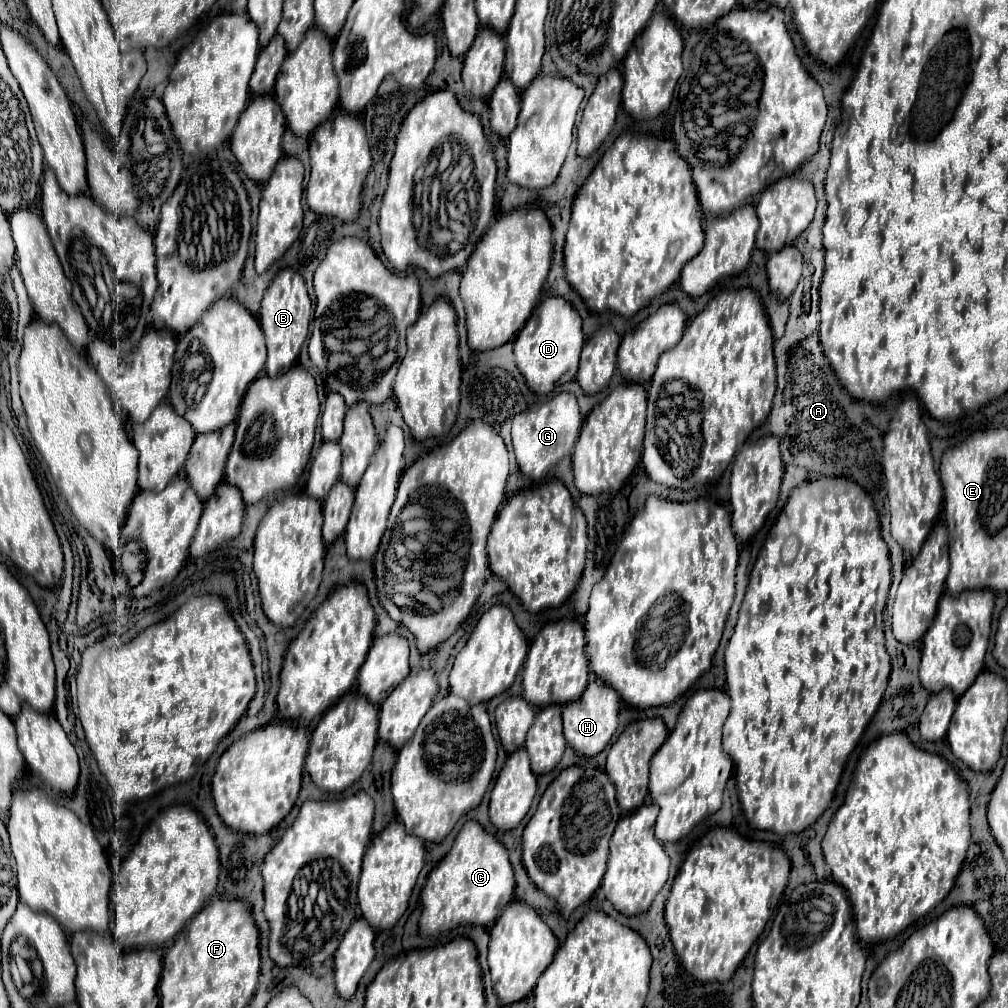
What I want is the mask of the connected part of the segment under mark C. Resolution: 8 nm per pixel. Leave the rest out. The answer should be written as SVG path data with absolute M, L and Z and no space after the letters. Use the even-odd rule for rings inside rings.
M467 820L459 830L451 850L431 870L427 884L421 892L421 934L433 936L437 932L451 930L457 924L491 926L505 908L505 904L513 900L513 890L515 878L507 848L491 834L487 834L479 822Z

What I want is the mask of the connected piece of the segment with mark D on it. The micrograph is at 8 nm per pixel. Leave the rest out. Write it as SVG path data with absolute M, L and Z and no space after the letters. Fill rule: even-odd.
M547 296L529 316L525 328L515 340L515 364L525 376L529 390L537 394L549 394L557 382L569 382L579 368L579 354L583 348L581 316L563 296Z

